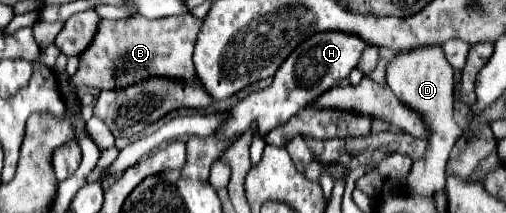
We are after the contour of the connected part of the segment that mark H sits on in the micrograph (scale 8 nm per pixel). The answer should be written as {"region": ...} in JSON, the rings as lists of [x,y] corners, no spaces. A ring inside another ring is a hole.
{"region":[[[320,32],[310,36],[290,54],[290,58],[286,58],[286,62],[278,68],[268,88],[248,94],[230,110],[230,118],[220,128],[222,136],[234,136],[234,134],[240,136],[250,128],[254,120],[260,126],[260,134],[266,136],[276,126],[288,122],[298,110],[316,102],[316,98],[322,96],[326,90],[330,90],[332,86],[336,86],[338,80],[346,78],[350,70],[358,64],[358,58],[364,52],[364,48],[366,42],[362,38],[344,32]]]}

